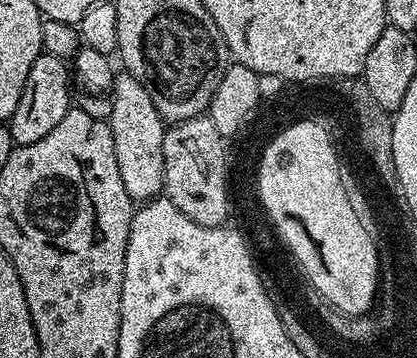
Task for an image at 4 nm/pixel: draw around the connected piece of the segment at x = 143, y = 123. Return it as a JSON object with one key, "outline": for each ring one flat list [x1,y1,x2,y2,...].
{"outline":[[119,72,114,75,114,85,109,91,109,97,109,125,113,136,113,152,117,156,117,168,121,171,125,192,129,192,132,203,149,202,164,193,163,117,157,112,153,100,149,100,149,92,145,92,143,85,129,73]]}

